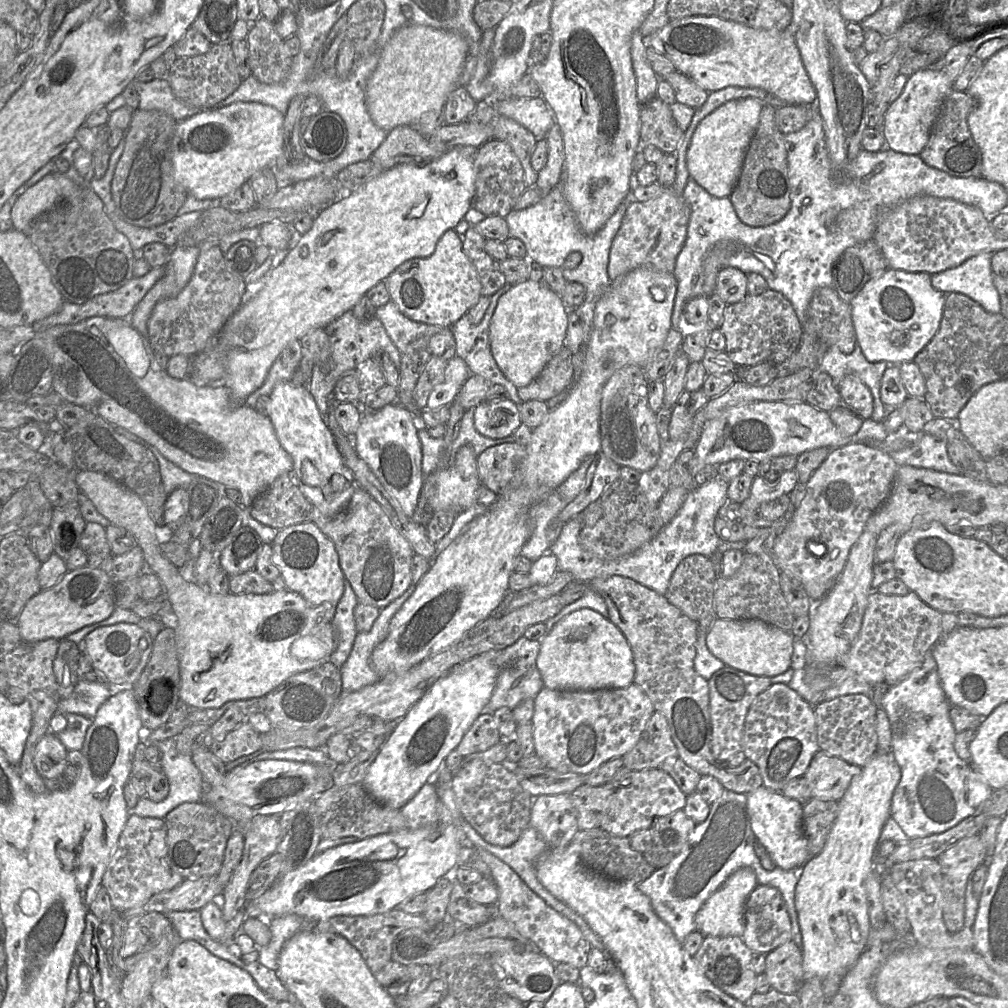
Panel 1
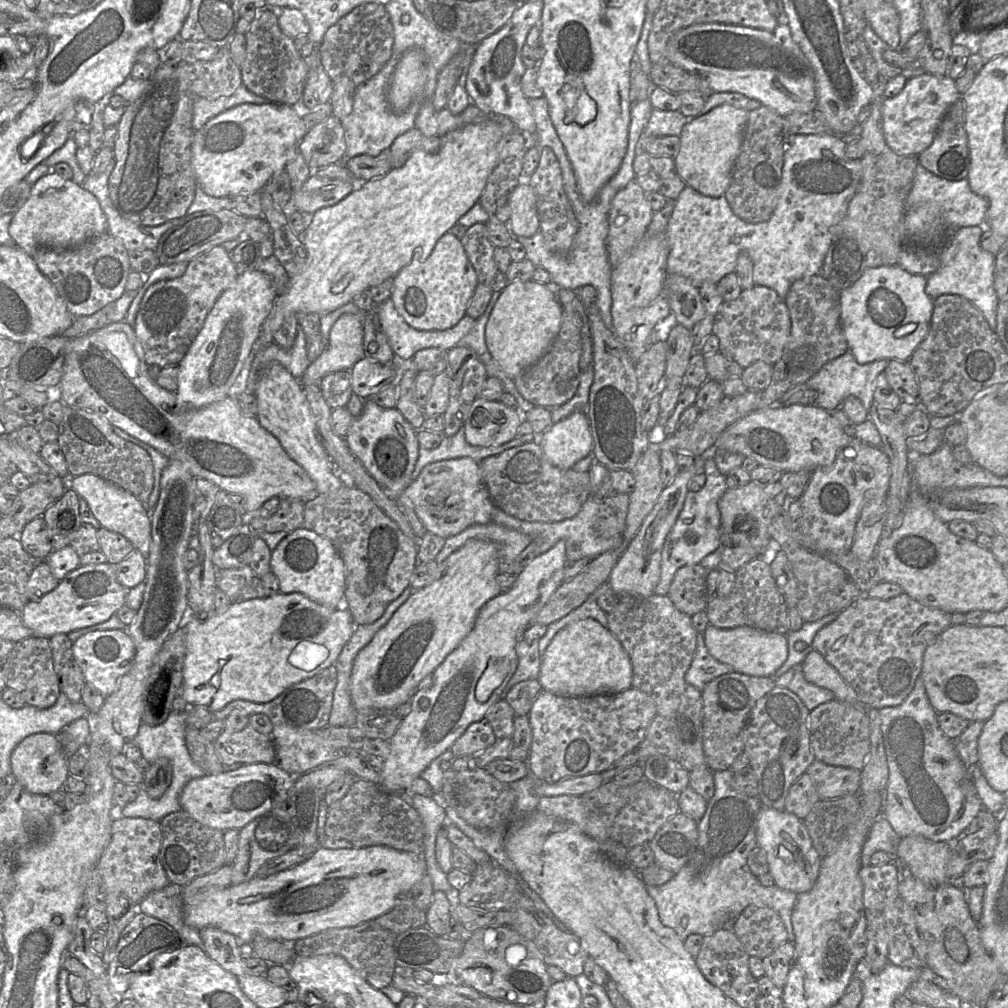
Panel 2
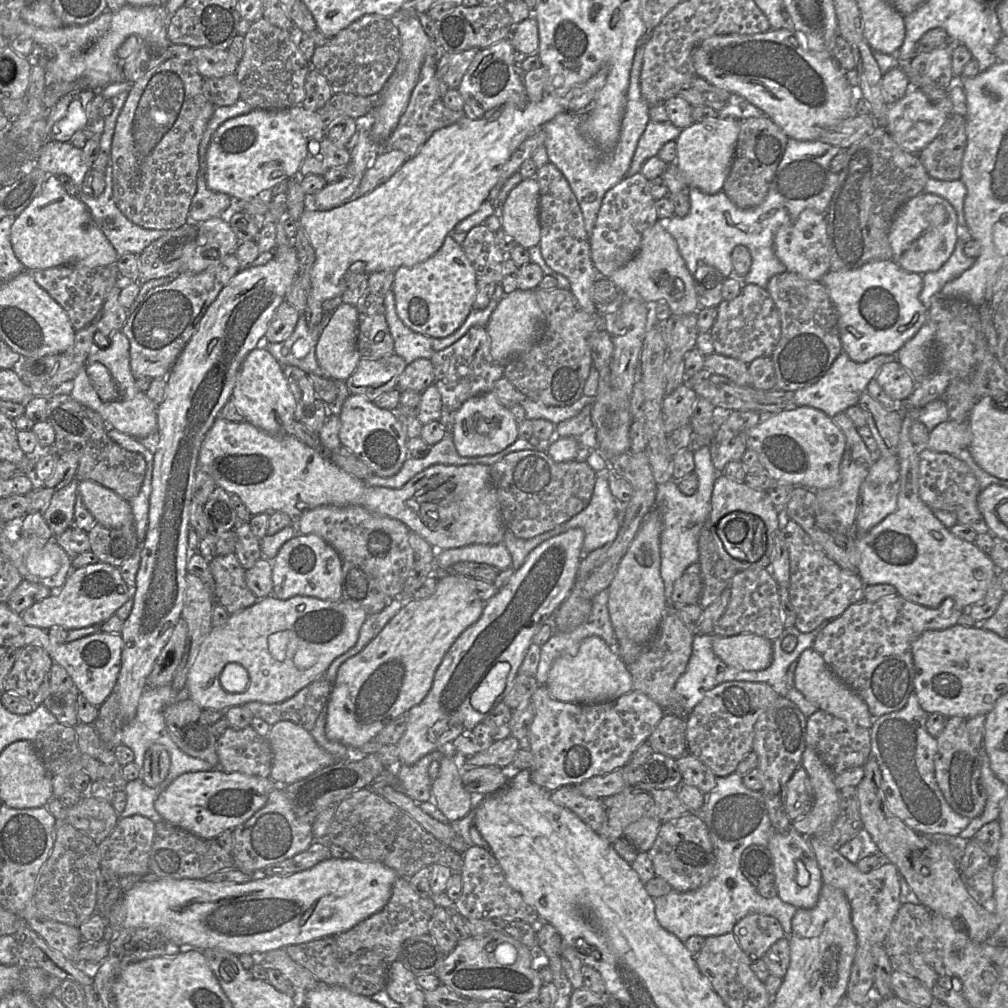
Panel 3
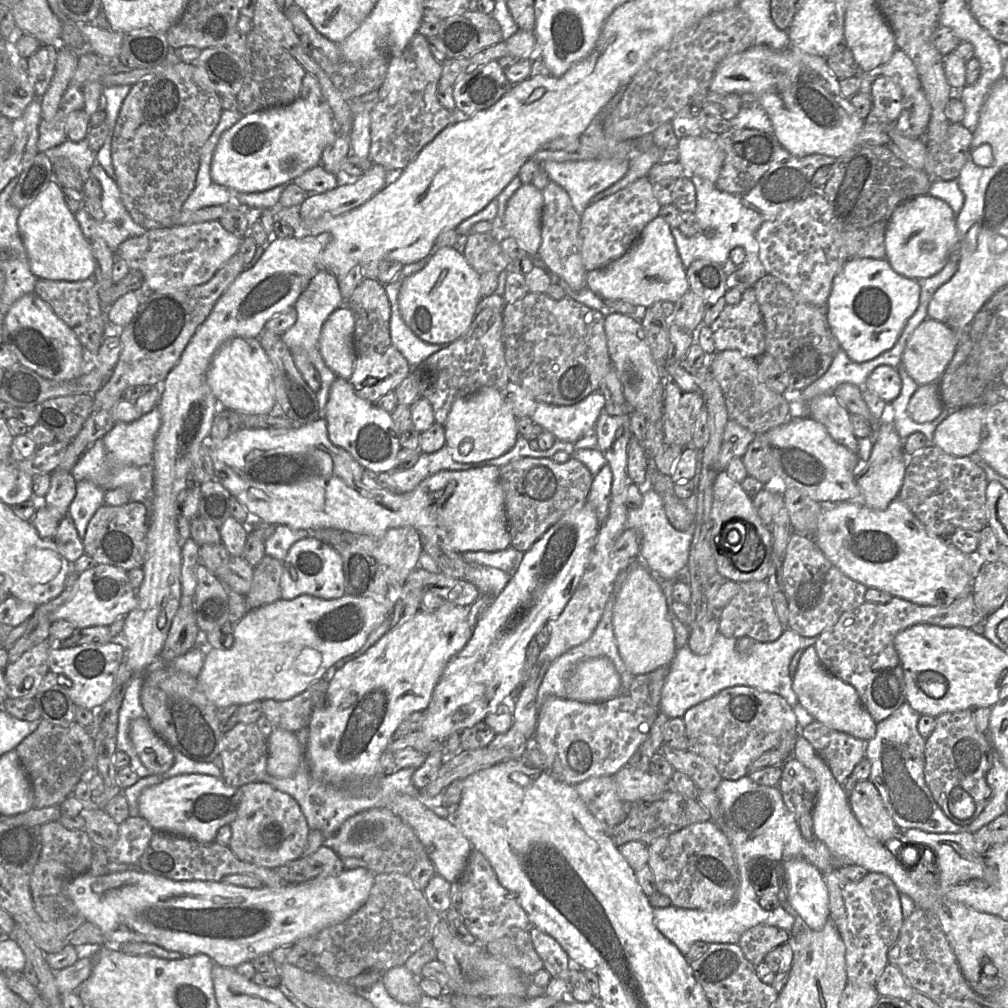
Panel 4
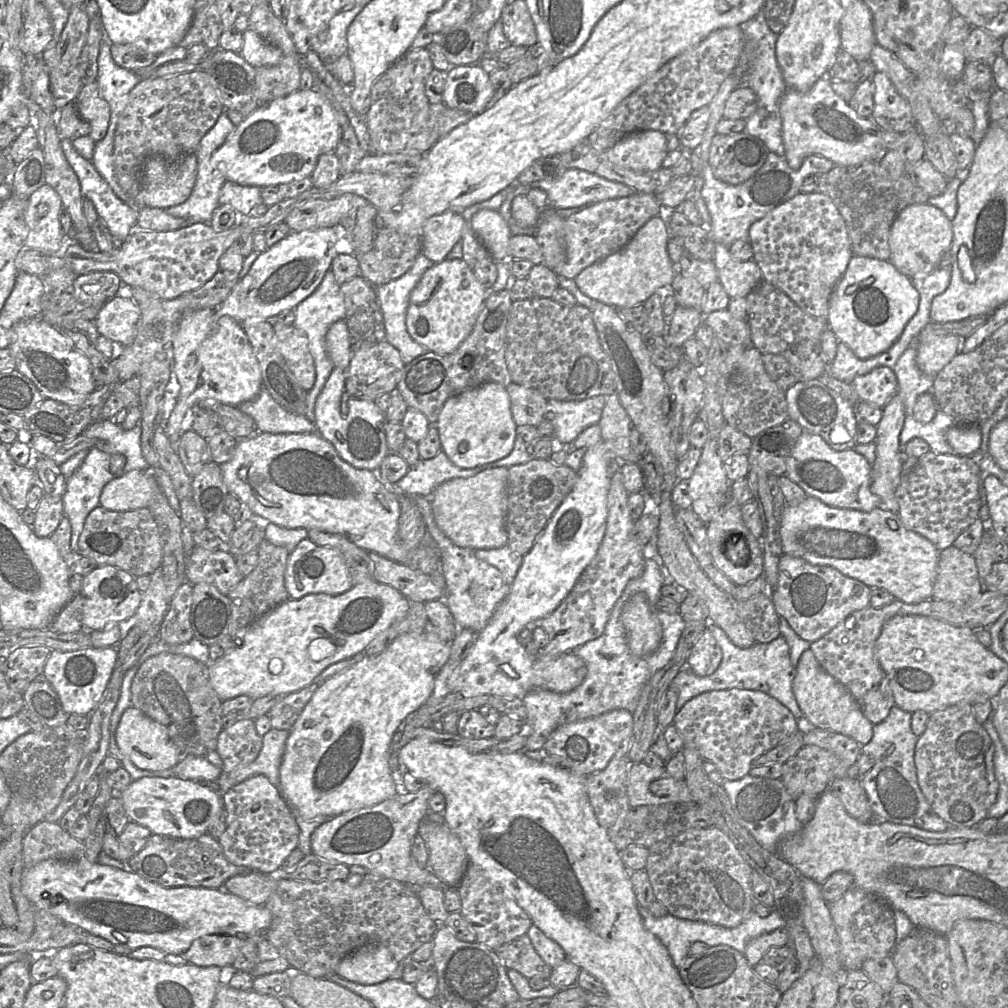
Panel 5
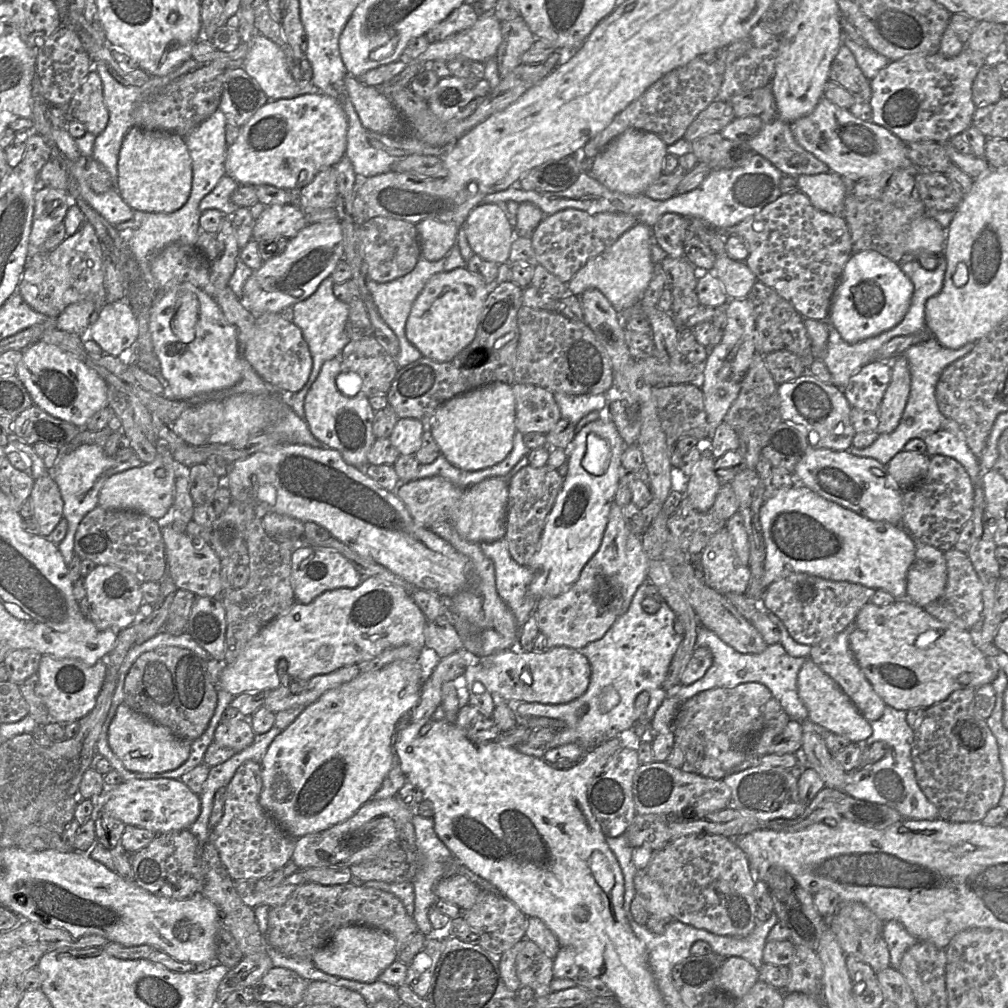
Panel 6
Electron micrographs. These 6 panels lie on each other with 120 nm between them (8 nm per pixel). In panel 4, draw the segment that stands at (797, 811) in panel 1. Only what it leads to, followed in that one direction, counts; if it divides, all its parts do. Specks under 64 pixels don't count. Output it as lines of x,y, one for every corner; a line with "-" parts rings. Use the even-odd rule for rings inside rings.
794,858
783,864
791,907
814,931
821,930
829,919
828,890
823,874
804,858

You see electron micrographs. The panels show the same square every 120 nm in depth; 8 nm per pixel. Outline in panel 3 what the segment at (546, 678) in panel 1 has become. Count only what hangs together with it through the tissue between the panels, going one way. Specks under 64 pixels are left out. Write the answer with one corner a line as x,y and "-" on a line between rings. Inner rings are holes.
597,636
583,639
576,653
557,658
549,670
545,686
555,699
577,704
610,701
633,690
627,665
617,651
612,650

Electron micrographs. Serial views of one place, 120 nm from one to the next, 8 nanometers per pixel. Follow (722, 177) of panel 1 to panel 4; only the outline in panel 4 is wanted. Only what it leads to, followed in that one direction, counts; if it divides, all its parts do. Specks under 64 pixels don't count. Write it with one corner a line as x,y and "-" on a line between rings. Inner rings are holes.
687,136
677,145
678,160
688,176
697,175
716,183
723,166
725,154
715,136

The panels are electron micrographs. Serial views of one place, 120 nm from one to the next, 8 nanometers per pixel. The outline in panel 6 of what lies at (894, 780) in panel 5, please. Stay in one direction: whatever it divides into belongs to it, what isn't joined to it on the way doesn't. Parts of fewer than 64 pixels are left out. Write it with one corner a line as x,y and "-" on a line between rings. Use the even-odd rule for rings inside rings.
886,705
881,718
869,722
872,728
871,736
856,744
862,747
882,741
888,745
888,750
879,761
864,768
846,772
846,784
843,792
856,799
894,808
904,819
936,820
939,819
939,812
925,796
916,780
911,756
914,731
907,724
906,714
905,710
897,710

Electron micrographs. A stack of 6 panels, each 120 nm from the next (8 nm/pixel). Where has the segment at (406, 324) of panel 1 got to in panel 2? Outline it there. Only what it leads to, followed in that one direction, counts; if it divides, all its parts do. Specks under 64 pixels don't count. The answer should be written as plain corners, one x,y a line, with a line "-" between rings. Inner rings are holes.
389,298
385,302
383,302
381,305
376,305
376,307
377,307
376,314
378,316
382,330
387,335
389,339
389,343
396,357
396,369
397,369
397,359
400,359
401,361
411,361
414,355
422,349
439,348
443,350
449,350
457,346
459,341
471,331
471,329
475,325
475,320
476,320
470,317
469,315
465,315
456,326
450,329
443,330
443,331
441,330
421,331
421,330
414,329
410,325
407,324
404,318
397,312
392,298

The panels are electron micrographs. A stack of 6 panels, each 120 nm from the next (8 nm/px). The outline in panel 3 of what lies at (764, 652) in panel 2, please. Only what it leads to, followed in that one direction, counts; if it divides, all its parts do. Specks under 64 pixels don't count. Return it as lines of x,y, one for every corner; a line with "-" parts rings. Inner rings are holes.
753,633
723,637
711,634
714,653
727,665
745,671
766,669
772,662
772,641

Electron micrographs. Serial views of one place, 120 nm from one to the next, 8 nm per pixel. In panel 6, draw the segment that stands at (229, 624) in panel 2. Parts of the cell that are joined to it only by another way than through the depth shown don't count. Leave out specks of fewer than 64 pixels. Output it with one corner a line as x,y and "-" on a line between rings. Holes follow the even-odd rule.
364,576
364,579
355,588
341,588
337,590
325,591
309,604
294,603
287,611
268,623
247,643
236,661
232,664
227,664
222,670
218,683
218,689
227,691
233,695
233,697
249,691
271,691
292,681
307,681
312,677
328,674
347,665
359,664
364,661
372,660
388,648
410,645
415,648
422,649
424,648
424,629
426,622
427,620
424,614
409,596
409,591
407,591
404,587
393,585
387,581
381,581
374,577

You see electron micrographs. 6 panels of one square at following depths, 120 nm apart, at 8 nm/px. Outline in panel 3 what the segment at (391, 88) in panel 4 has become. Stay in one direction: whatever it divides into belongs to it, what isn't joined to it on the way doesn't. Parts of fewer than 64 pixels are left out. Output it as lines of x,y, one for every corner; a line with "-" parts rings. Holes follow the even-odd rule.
434,55
428,56
424,60
419,80
412,91
408,106
402,114
396,129
385,142
384,148
381,148
381,152
398,149
403,151
408,158
411,158
418,153
435,131
448,127
463,118
468,118
464,116
462,111
453,111
443,103
437,86
437,63
438,57

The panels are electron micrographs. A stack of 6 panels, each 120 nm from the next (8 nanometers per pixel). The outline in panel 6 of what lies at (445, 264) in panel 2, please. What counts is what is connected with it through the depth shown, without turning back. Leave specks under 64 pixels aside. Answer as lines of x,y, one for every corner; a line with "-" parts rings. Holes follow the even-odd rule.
466,266
434,274
411,306
405,325
408,341
423,357
436,362
452,360
474,339
488,294
486,284

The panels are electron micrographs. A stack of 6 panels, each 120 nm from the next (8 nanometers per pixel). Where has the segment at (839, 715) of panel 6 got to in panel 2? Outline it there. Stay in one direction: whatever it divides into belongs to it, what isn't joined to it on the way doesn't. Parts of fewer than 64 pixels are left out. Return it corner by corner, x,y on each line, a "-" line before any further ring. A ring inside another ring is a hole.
811,651
800,667
808,682
830,690
835,699
850,703
860,703
853,688
843,680
837,670
819,652

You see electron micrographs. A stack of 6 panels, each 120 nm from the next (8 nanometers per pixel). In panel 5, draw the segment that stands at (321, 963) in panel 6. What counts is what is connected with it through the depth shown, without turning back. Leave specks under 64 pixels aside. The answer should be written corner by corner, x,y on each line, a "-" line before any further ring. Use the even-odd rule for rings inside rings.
367,944
343,958
335,973
352,982
374,985
390,979
398,965
387,947

